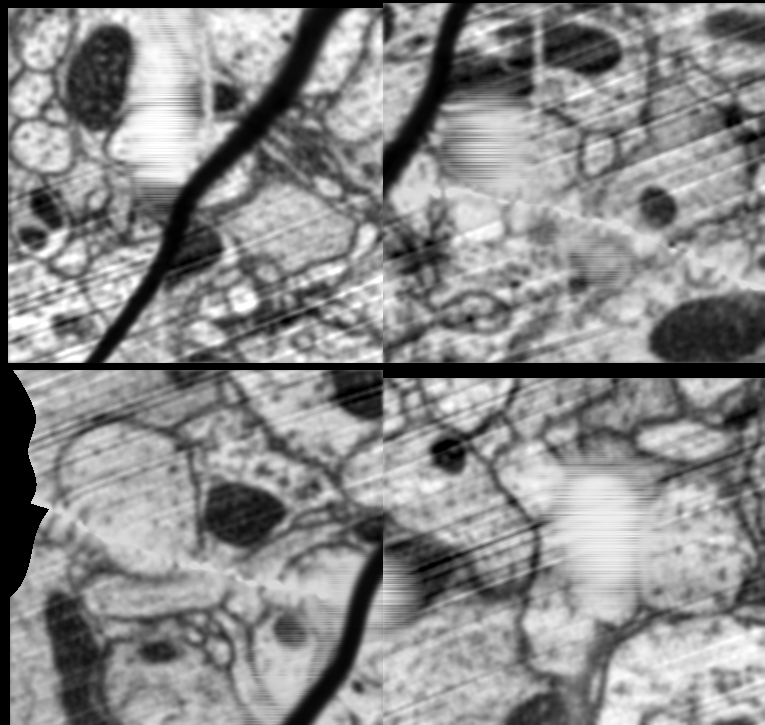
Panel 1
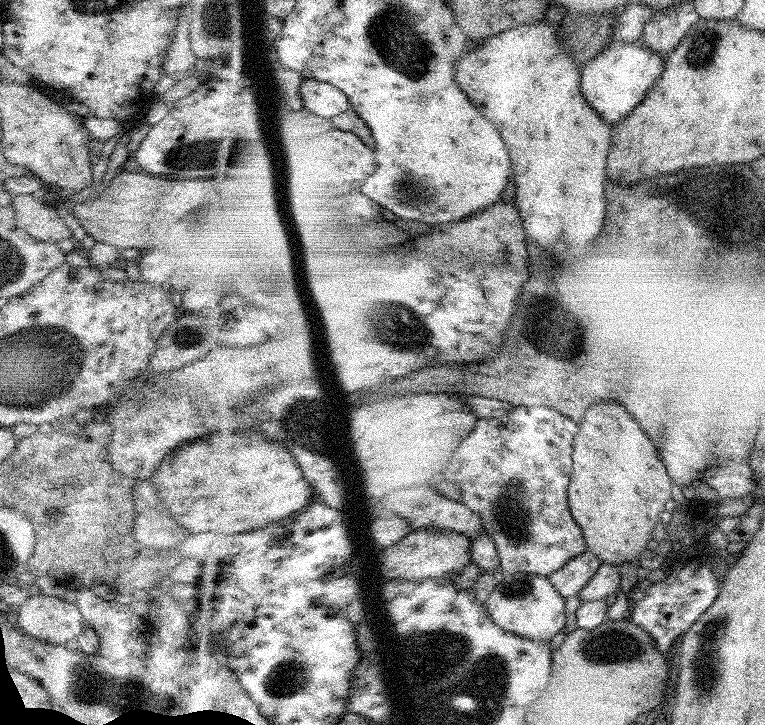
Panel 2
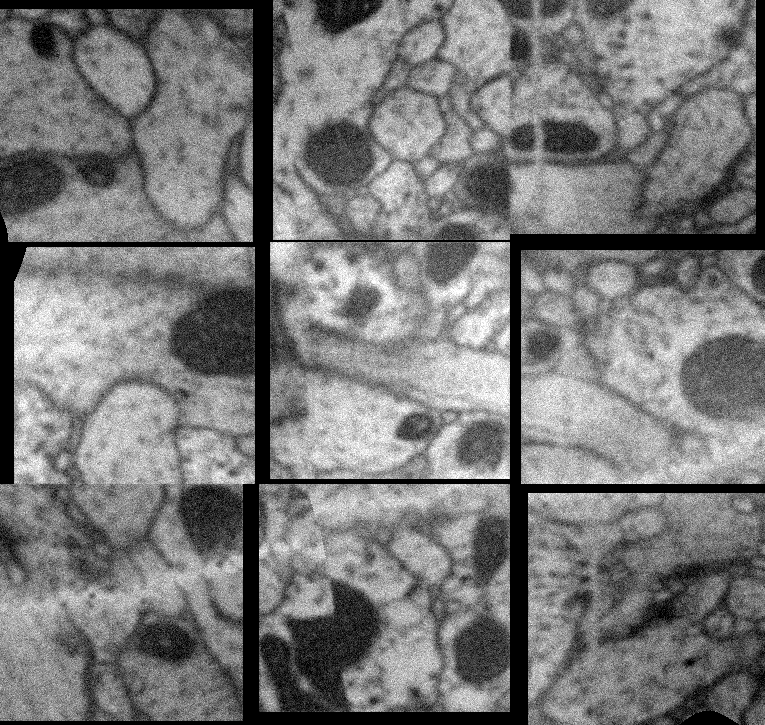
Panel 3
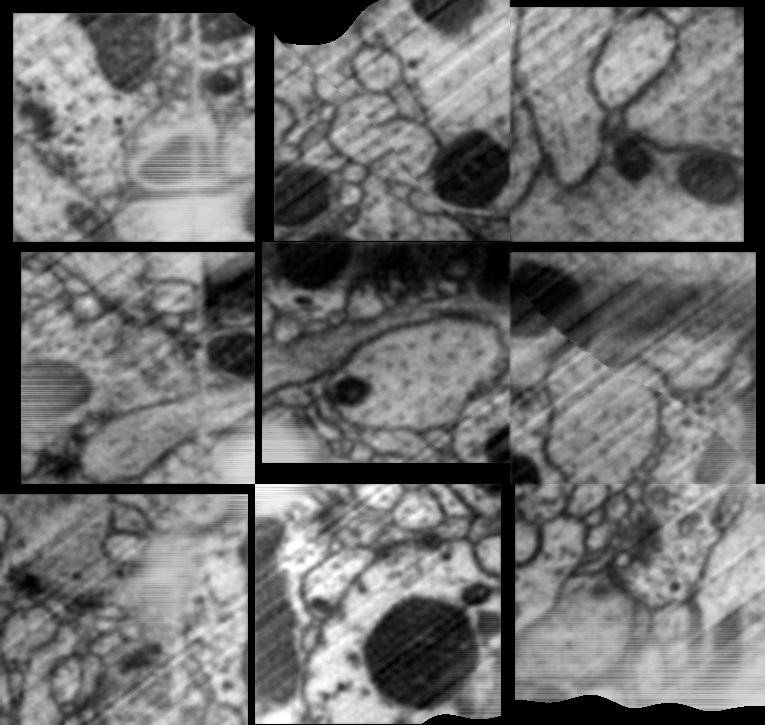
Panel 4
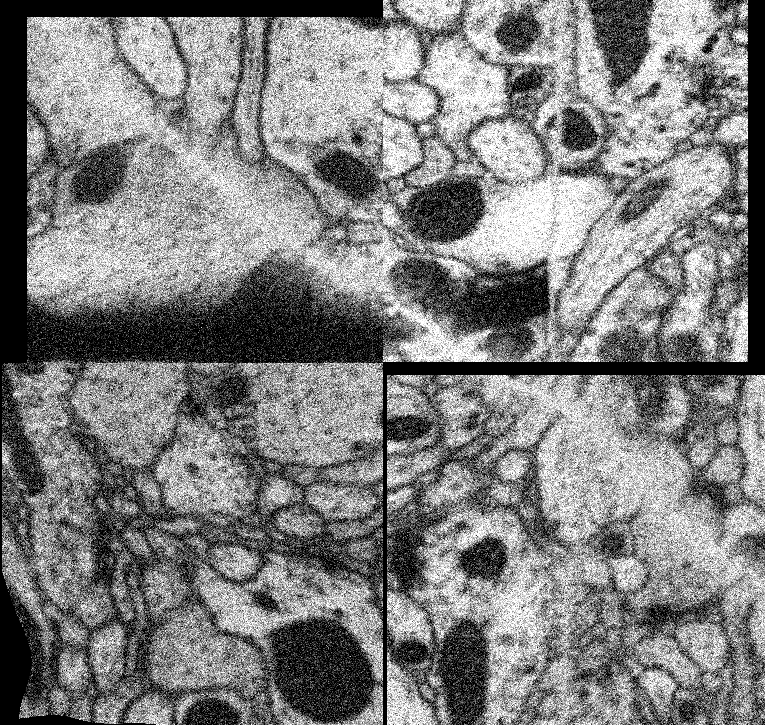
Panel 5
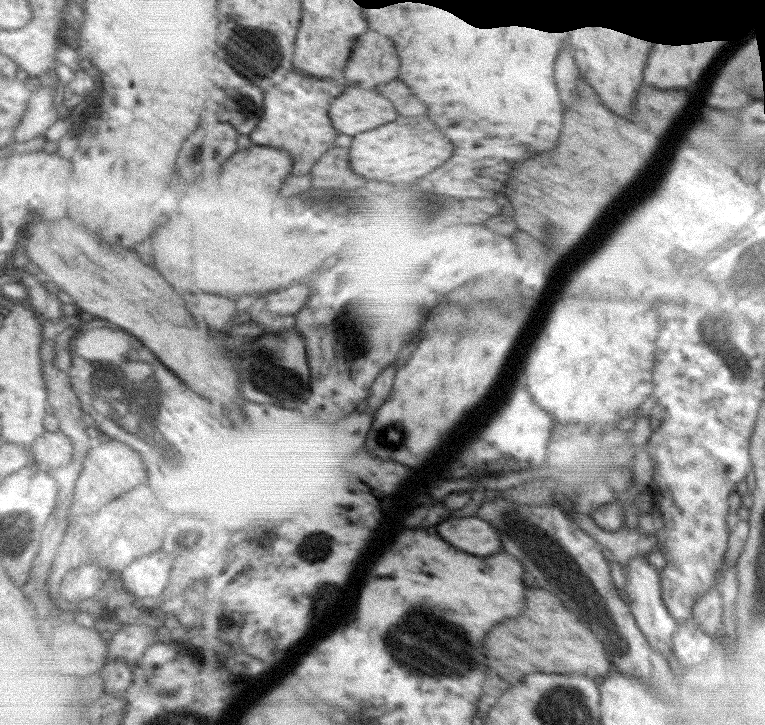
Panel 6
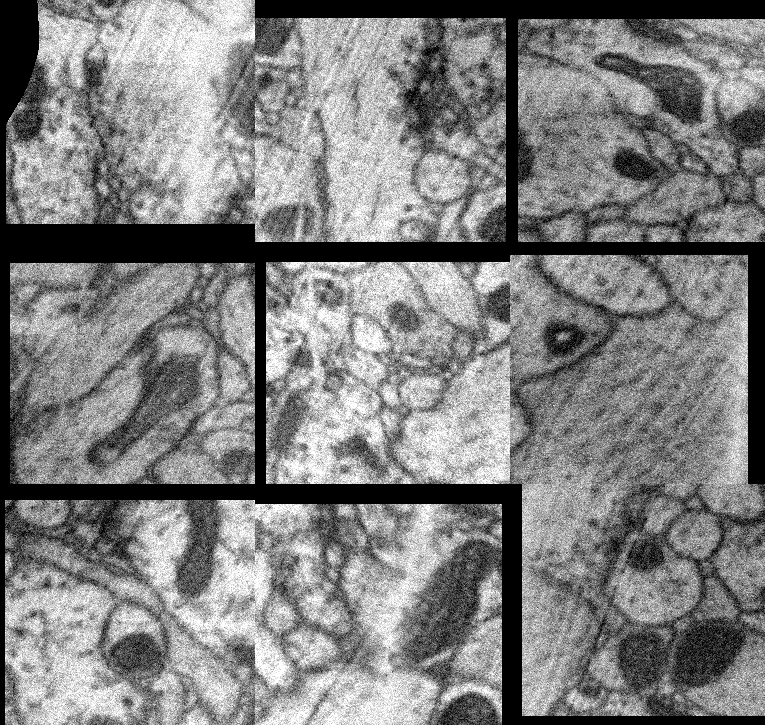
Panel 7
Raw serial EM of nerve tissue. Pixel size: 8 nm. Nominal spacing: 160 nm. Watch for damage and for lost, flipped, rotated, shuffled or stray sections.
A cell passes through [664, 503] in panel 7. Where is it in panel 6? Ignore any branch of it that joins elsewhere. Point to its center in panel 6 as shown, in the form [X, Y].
[398, 92]

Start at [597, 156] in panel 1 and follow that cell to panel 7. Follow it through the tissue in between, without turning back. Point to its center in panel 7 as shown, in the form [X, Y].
[369, 336]

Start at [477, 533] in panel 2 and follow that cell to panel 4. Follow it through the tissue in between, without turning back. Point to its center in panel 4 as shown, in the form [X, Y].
[406, 442]

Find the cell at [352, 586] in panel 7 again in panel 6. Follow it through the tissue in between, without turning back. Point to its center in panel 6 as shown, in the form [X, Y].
[655, 622]

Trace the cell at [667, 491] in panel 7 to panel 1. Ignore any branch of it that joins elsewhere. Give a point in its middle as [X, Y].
[33, 89]

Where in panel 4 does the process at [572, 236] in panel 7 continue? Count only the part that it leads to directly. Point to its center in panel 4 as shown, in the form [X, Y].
[453, 507]

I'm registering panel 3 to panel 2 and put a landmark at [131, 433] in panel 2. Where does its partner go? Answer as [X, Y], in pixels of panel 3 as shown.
[634, 448]

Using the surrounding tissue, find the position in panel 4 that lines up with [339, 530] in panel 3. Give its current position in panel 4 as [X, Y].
[406, 542]

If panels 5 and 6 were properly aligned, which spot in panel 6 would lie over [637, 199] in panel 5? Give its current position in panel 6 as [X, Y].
[107, 254]

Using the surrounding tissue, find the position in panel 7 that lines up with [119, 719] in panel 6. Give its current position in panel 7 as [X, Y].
[400, 454]

